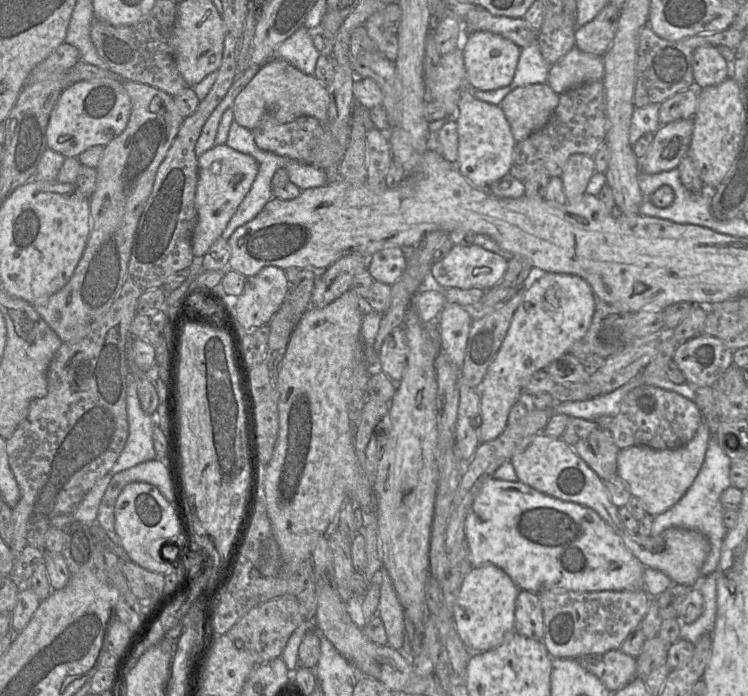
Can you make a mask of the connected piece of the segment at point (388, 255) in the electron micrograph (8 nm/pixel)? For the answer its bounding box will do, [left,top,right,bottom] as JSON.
[368,247,407,286]

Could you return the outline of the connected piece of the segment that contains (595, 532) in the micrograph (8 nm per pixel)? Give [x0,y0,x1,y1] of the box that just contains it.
[465,477,644,593]

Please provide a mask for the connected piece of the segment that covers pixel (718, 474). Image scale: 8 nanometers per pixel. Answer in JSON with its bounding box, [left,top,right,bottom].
[650,436,732,576]

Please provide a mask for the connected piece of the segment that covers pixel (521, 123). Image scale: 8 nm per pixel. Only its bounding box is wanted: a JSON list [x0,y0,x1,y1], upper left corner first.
[499,83,559,142]

